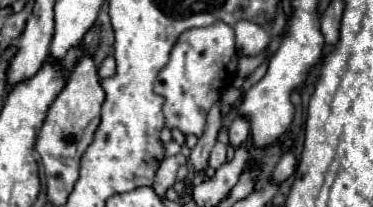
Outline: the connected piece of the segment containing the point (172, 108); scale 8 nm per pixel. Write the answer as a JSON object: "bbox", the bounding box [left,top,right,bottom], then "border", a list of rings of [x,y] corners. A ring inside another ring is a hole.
{"bbox":[155,20,239,136],"border":[[[217,20],[215,24],[205,28],[185,30],[177,38],[171,50],[171,58],[167,66],[159,72],[155,82],[155,92],[165,98],[165,126],[177,128],[183,134],[201,136],[207,112],[237,74],[237,60],[239,56],[235,50],[235,34],[229,24]]]}

